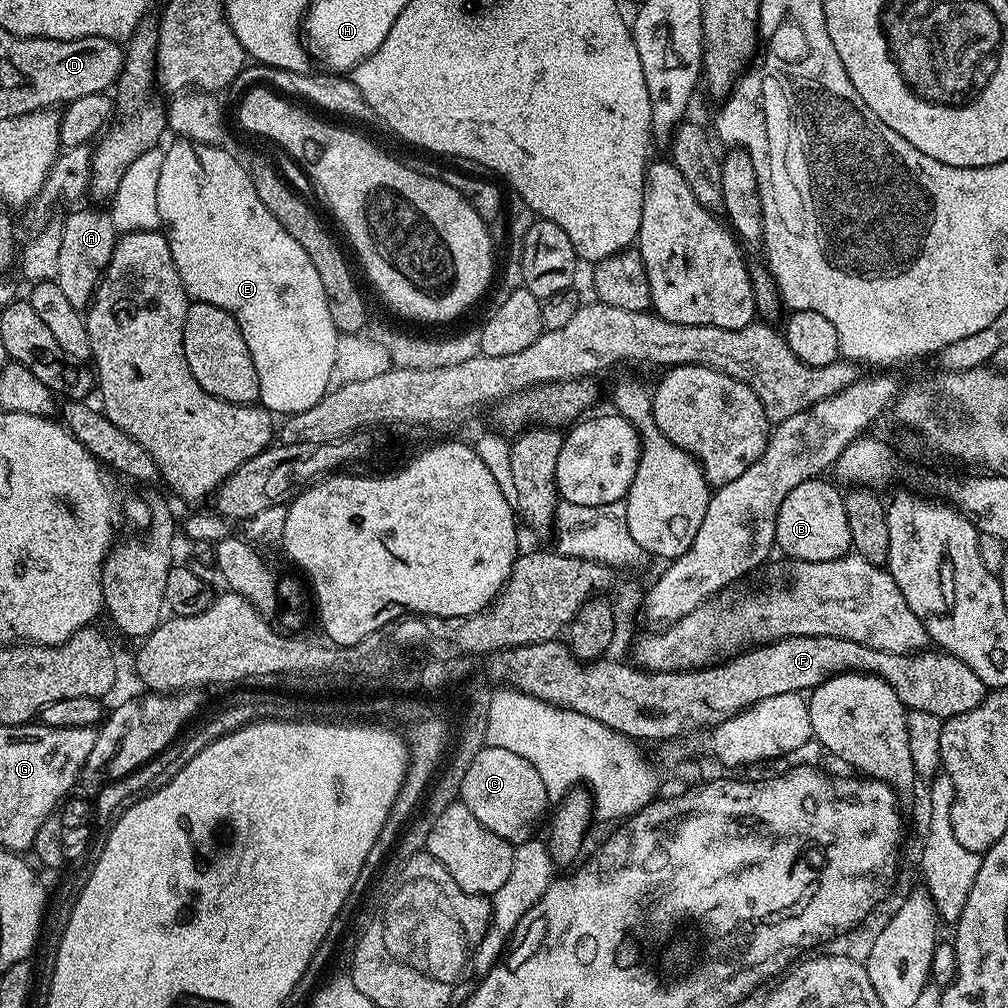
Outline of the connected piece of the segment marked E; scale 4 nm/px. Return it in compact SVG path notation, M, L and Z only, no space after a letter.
M183 138L175 142L166 148L162 174L158 174L158 214L182 286L193 301L221 307L233 316L258 372L258 400L263 407L273 414L310 410L310 406L328 395L333 383L338 335L334 318L330 318L326 290L322 290L322 278L318 278L310 254L262 206L251 171L245 165L243 168L224 146L195 144Z

